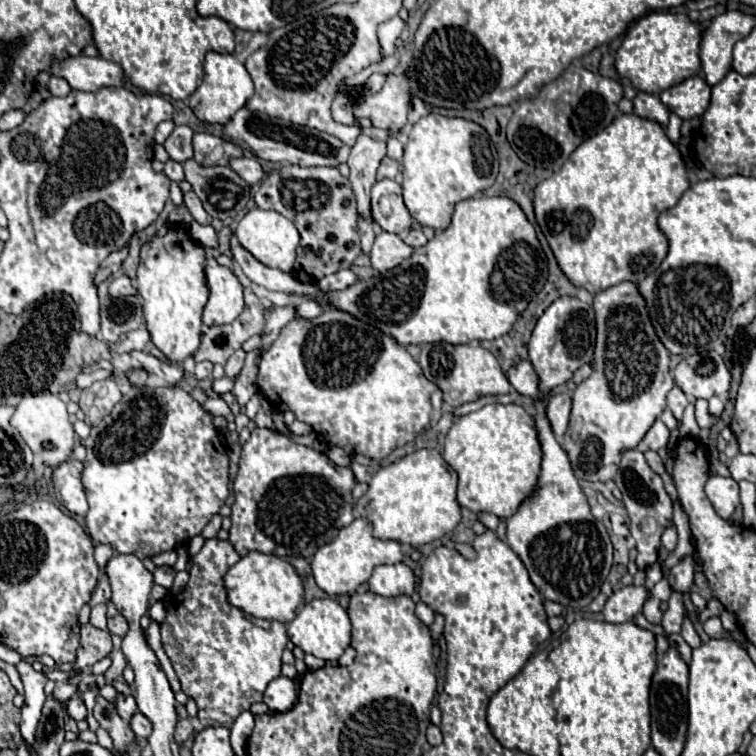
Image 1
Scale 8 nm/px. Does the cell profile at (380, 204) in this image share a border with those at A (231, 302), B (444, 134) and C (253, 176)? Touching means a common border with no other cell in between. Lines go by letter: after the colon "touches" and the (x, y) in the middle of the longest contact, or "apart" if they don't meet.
A: apart
B: touches (409, 211)
C: apart

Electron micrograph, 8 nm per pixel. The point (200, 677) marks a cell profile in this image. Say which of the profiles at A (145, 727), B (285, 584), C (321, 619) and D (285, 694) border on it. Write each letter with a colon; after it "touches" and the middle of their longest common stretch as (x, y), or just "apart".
A: apart
B: touches (240, 608)
C: touches (286, 632)
D: touches (267, 686)

